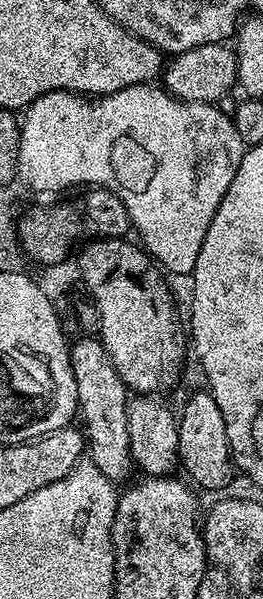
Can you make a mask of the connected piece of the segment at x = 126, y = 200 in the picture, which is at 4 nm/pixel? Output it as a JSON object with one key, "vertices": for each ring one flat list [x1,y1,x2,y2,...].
{"vertices":[[146,84,123,88,114,94,100,96,74,94,72,90,51,90,34,99,29,106,24,107,24,114,25,119,23,116,19,122,20,138,18,140,16,175,19,182,22,182,29,190,69,190,72,186,110,190,115,196,119,196,135,234,137,230,138,236,136,235,136,237,139,239,140,245,170,275,172,275,171,273,192,275,195,260,199,260,199,248,203,248,203,236,207,236,207,228,211,228,211,220,215,220,215,212,219,208,223,196,227,196,227,188,231,184,231,180,235,180,235,172,239,172,239,164,247,149,245,144,239,140,232,117,224,114,220,105,207,102,183,102,160,85]]}

